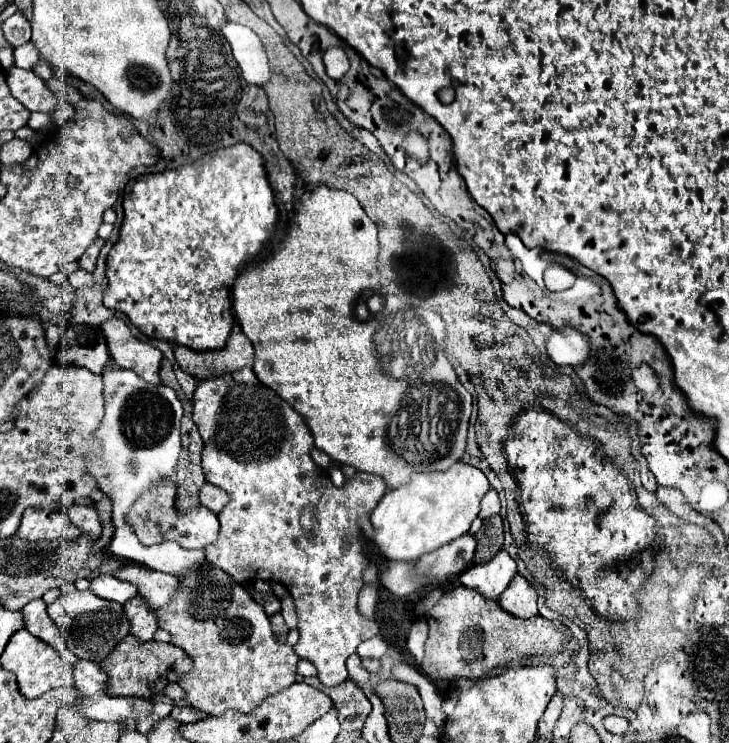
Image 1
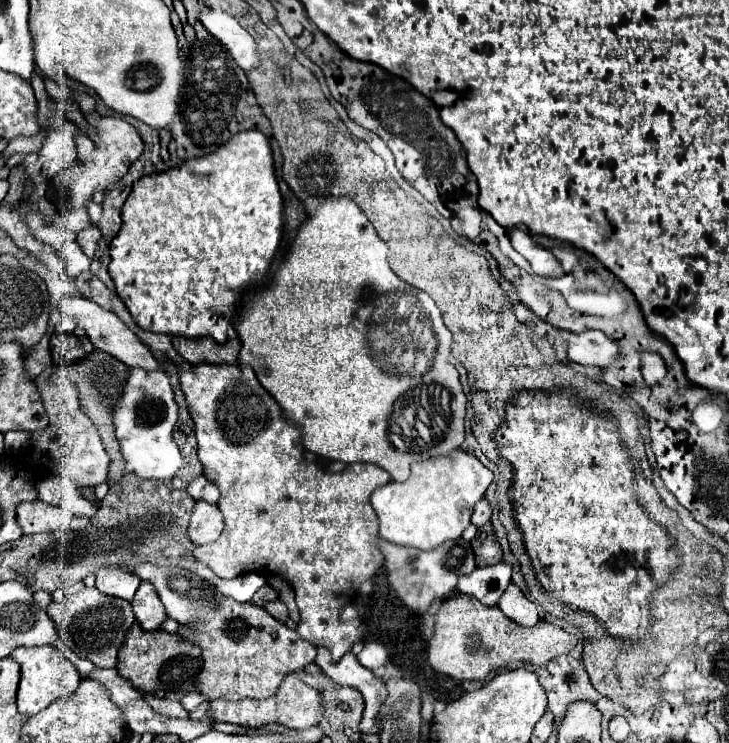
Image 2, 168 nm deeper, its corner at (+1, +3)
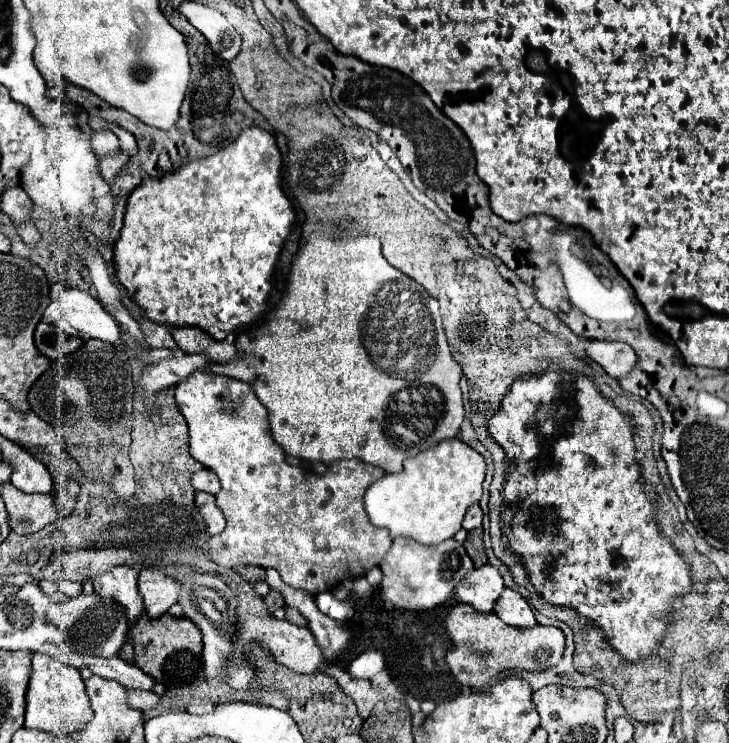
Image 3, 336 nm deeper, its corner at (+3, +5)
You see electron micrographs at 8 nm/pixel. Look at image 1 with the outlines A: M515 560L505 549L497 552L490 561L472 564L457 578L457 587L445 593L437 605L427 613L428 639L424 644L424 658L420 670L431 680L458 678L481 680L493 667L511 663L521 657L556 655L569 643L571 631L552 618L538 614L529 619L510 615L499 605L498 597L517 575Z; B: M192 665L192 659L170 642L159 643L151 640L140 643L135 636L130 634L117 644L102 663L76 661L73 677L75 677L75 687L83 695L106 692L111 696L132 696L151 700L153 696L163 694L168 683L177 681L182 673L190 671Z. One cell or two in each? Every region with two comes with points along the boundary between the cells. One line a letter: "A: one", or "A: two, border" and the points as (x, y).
A: two, border (457, 583), (462, 583), (488, 598), (497, 600)
B: two, border (100, 664), (99, 667), (107, 678), (106, 691)

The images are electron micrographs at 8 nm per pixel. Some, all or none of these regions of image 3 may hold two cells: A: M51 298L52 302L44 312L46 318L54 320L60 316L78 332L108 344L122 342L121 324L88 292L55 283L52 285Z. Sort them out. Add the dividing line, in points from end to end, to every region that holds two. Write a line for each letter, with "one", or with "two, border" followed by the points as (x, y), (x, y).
A: one

